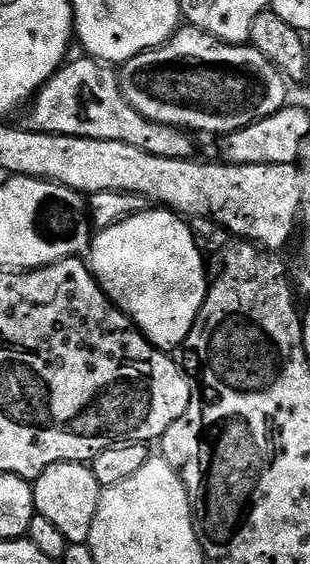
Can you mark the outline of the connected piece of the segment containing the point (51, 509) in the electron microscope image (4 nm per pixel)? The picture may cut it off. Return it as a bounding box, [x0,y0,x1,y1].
[33,462,103,543]

